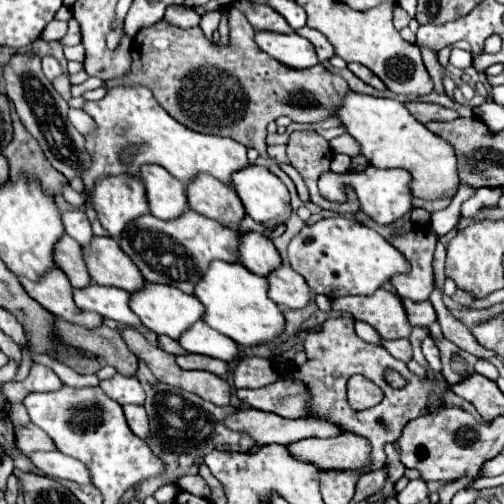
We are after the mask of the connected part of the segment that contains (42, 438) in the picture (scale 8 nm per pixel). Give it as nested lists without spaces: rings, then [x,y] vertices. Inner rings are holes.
[[[34,424],[18,428],[16,430],[16,440],[18,440],[20,450],[26,456],[30,456],[34,452],[52,452],[52,450],[56,450],[54,440],[50,440],[50,436],[46,436],[46,432],[42,432],[42,428],[38,428]]]

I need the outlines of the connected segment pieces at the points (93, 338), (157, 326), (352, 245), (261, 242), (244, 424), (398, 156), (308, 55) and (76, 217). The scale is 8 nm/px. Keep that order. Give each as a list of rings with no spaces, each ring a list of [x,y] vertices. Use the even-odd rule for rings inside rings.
[[[56,318],[54,332],[62,344],[72,344],[76,348],[96,354],[100,360],[114,366],[122,376],[136,376],[138,358],[132,354],[132,350],[116,330],[108,326],[100,326],[98,330],[86,330],[62,318]]]
[[[146,284],[140,292],[134,292],[130,300],[130,308],[146,328],[156,332],[158,336],[166,334],[174,340],[178,340],[182,332],[190,328],[190,324],[196,324],[198,320],[202,320],[206,312],[202,302],[198,302],[194,296],[186,296],[184,292],[178,292],[176,288],[166,288],[164,284]]]
[[[346,216],[322,218],[304,226],[288,244],[288,256],[292,268],[306,278],[312,292],[324,294],[330,300],[350,294],[370,296],[382,288],[382,284],[390,282],[392,276],[410,272],[410,262],[398,248],[394,248],[376,230]]]
[[[248,232],[242,234],[242,248],[240,250],[240,264],[258,276],[268,276],[282,266],[280,252],[272,244],[272,240],[264,238],[262,234]]]
[[[240,408],[230,420],[226,420],[234,430],[246,430],[258,446],[262,444],[294,444],[304,438],[320,436],[332,438],[340,436],[344,430],[338,424],[332,424],[328,418],[320,416],[304,416],[298,420],[286,420],[272,412]]]
[[[348,92],[336,116],[342,120],[348,134],[360,142],[368,164],[376,168],[406,168],[412,174],[412,192],[416,198],[432,202],[452,200],[456,196],[460,176],[454,148],[448,140],[436,136],[424,124],[420,124],[404,104],[392,98],[374,98]]]
[[[256,32],[256,44],[274,60],[286,64],[288,68],[310,68],[318,64],[316,50],[310,40],[292,34],[274,34],[274,32]]]
[[[68,210],[62,214],[62,222],[66,228],[66,234],[72,236],[80,246],[88,246],[94,238],[92,226],[88,216],[82,210]]]

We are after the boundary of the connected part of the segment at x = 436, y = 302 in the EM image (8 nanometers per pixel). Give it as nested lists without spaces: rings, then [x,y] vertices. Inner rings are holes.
[[[434,290],[434,292],[432,292],[430,302],[432,302],[432,306],[434,306],[436,314],[438,314],[438,324],[442,326],[444,338],[448,338],[448,340],[454,342],[458,348],[468,350],[470,354],[474,354],[474,356],[478,356],[478,358],[494,358],[494,356],[496,356],[494,352],[490,352],[490,350],[486,350],[484,346],[480,346],[480,344],[476,342],[476,338],[472,336],[472,332],[448,312],[448,308],[446,308],[444,302],[442,302],[440,290]]]

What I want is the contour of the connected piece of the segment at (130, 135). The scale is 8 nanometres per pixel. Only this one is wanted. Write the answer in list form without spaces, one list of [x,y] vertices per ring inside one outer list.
[[[112,88],[102,100],[86,102],[84,110],[98,124],[98,132],[86,136],[86,150],[90,152],[90,156],[94,156],[94,168],[82,174],[82,180],[88,182],[88,186],[92,186],[102,174],[116,176],[126,170],[122,168],[122,164],[118,164],[120,146],[144,146],[134,158],[136,168],[140,168],[142,164],[158,164],[186,186],[192,184],[200,174],[210,174],[216,180],[222,180],[226,186],[232,186],[232,174],[246,168],[246,164],[250,166],[244,144],[238,144],[232,138],[198,134],[194,130],[188,130],[186,126],[170,118],[170,114],[156,102],[148,88]]]

